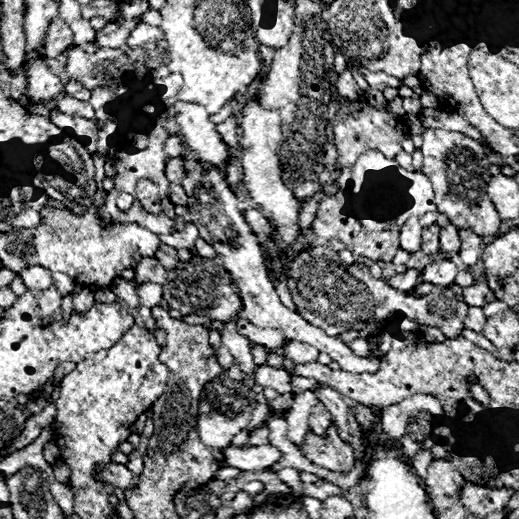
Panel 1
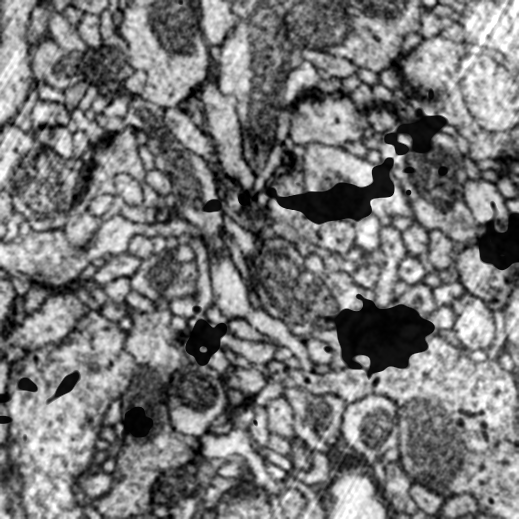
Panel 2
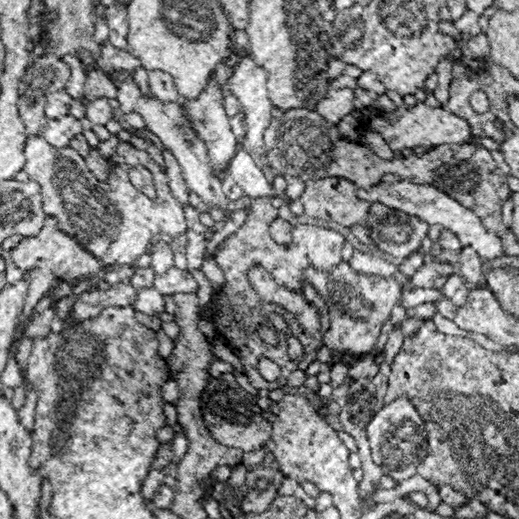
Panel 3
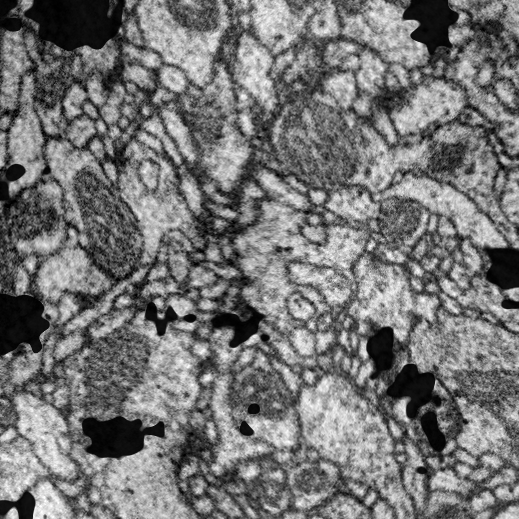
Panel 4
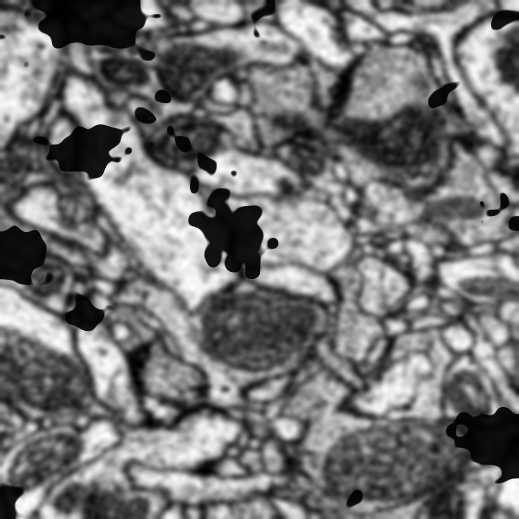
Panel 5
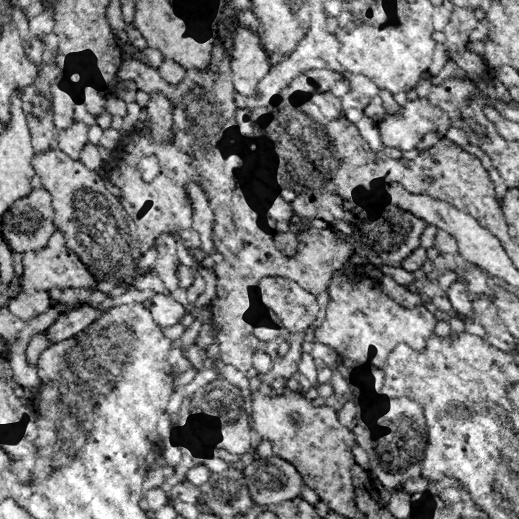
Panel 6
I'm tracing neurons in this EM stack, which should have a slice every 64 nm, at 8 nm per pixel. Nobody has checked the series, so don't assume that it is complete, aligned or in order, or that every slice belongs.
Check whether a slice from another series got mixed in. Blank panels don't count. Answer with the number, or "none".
5

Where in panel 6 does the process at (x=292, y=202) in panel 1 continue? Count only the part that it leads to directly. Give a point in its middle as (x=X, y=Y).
(x=249, y=63)

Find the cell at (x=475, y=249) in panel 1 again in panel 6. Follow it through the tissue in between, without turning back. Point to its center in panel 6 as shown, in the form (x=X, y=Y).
(x=477, y=284)

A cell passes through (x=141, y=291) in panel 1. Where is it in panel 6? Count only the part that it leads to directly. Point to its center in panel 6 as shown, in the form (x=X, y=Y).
(x=165, y=311)

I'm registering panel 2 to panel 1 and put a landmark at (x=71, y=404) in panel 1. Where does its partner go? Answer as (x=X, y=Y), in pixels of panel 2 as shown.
(x=26, y=403)

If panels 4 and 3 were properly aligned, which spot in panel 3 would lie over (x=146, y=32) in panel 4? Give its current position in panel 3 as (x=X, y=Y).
(x=132, y=37)

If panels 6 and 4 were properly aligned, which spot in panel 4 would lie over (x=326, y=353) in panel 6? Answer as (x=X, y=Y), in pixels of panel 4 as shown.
(x=359, y=330)

